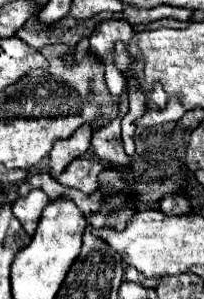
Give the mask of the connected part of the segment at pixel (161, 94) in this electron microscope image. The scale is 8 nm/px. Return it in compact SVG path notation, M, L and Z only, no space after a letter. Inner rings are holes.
M157 83L153 87L153 91L147 95L147 105L149 107L165 107L165 101L167 101L167 93L163 91L163 87Z

